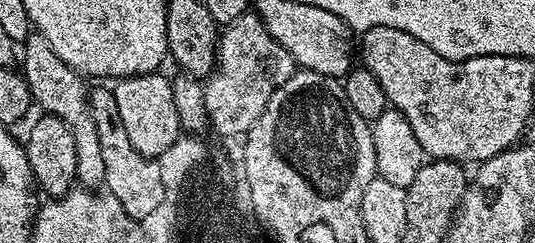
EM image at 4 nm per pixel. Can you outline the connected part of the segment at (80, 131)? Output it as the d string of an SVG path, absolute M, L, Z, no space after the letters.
M31 34L23 41L23 51L19 56L19 71L24 76L29 94L34 105L41 107L46 116L54 116L63 122L75 136L75 166L77 167L77 184L85 190L97 190L105 183L103 170L103 153L99 147L99 134L95 134L95 122L91 119L89 109L90 89L85 88L86 81L81 73L75 71L55 50L51 50L51 42L47 38Z

